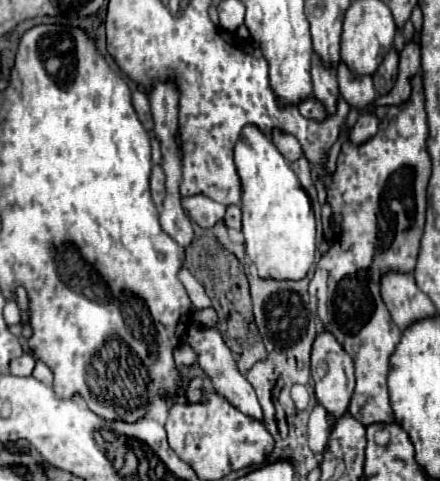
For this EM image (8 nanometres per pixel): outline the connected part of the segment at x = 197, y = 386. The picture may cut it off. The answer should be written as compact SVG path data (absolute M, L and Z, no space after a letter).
M192 379L186 391L186 397L190 403L200 403L204 397L204 379Z

